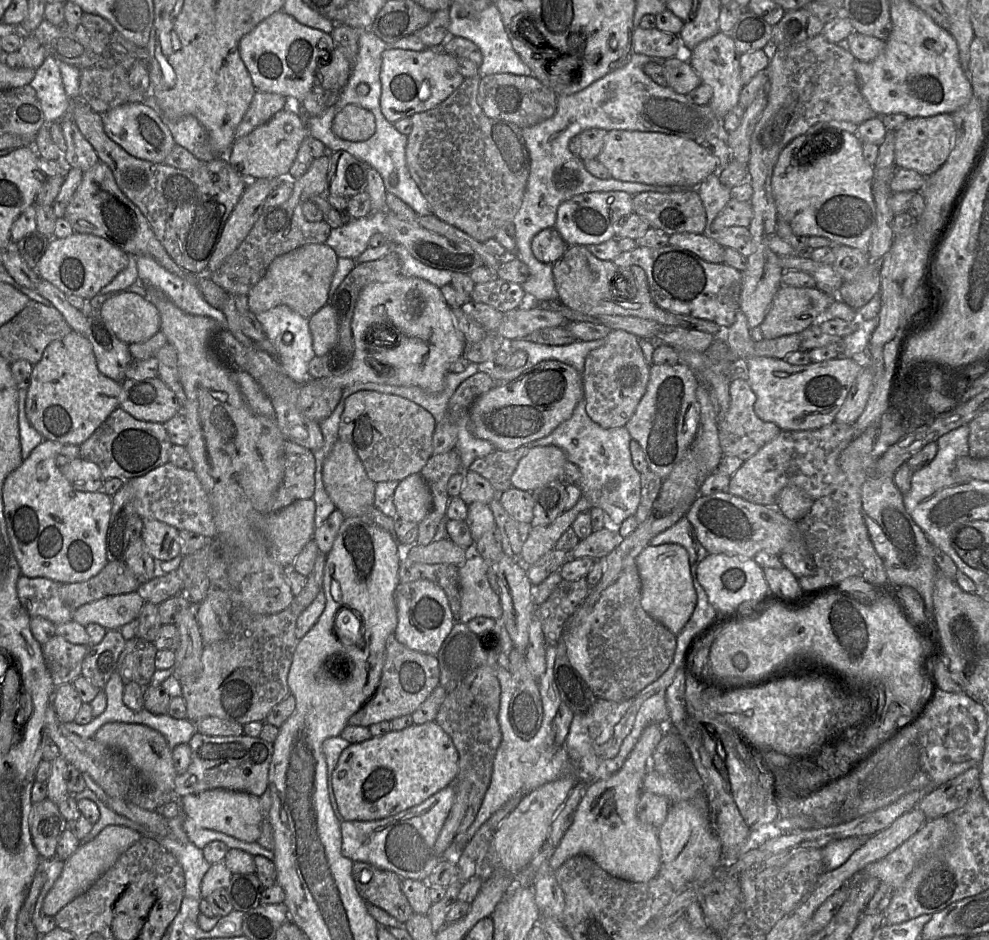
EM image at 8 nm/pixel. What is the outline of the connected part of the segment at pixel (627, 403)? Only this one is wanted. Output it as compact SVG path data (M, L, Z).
M611 330L605 343L591 350L581 374L585 408L592 421L603 428L625 427L645 394L650 376L639 338L625 330Z

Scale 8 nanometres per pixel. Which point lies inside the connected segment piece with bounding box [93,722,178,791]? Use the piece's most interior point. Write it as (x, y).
(146, 749)

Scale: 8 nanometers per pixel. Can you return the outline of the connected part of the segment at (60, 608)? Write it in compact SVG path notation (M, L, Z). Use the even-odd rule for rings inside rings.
M22 574L19 576L19 578L17 580L17 584L16 584L18 597L19 597L19 600L21 602L23 608L26 610L26 612L28 613L28 615L30 617L45 618L45 619L51 621L54 625L66 623L66 622L72 620L73 610L71 610L69 607L67 607L60 598L60 595L59 595L60 584L68 584L68 583L58 583L58 582L55 582L51 579L44 578L44 577L30 578L30 577L24 576Z

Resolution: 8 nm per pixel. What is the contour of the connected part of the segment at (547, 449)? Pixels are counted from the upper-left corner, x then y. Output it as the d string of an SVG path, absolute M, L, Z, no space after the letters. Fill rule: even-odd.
M557 446L533 447L519 461L511 477L512 487L531 492L551 481L562 480L566 462L565 453Z

